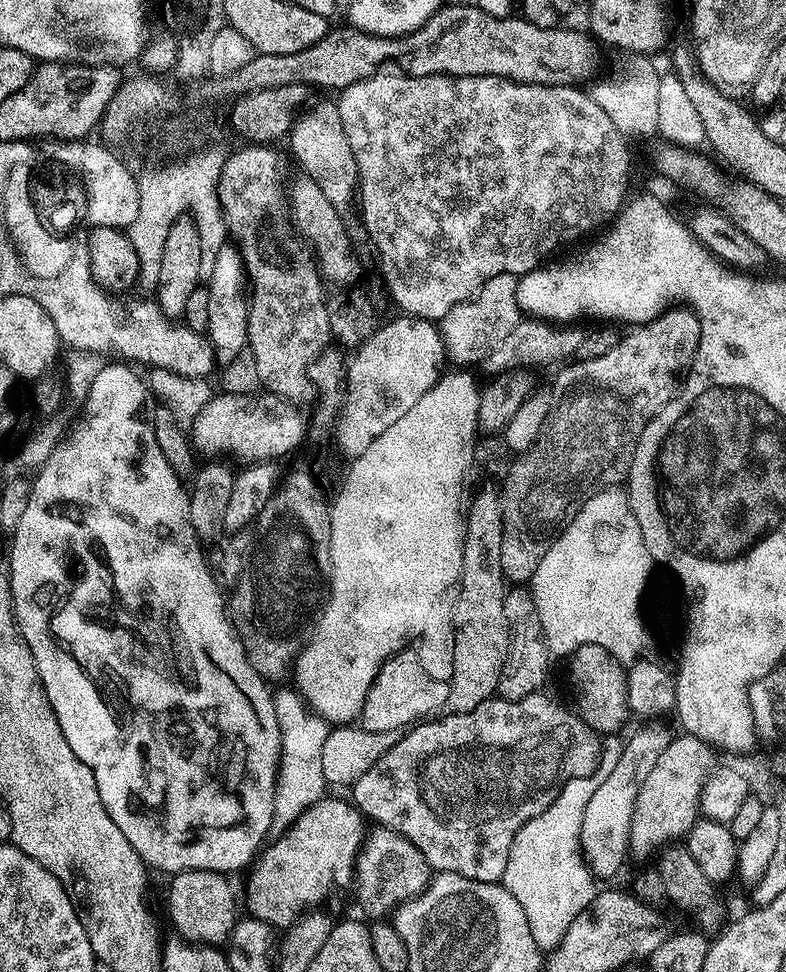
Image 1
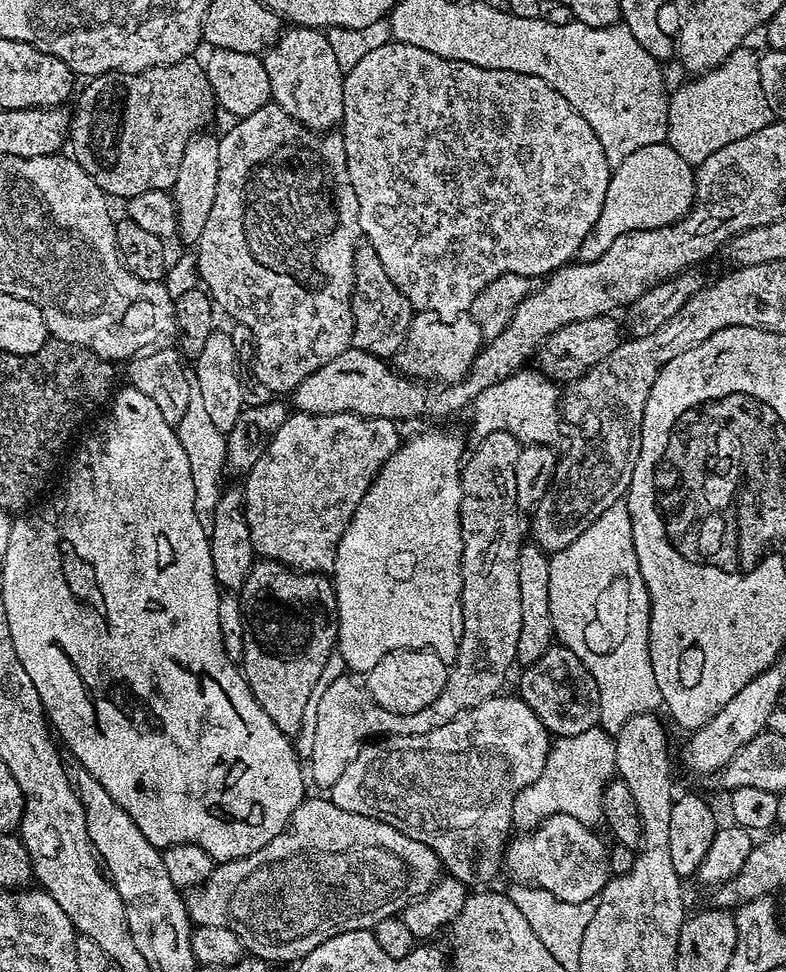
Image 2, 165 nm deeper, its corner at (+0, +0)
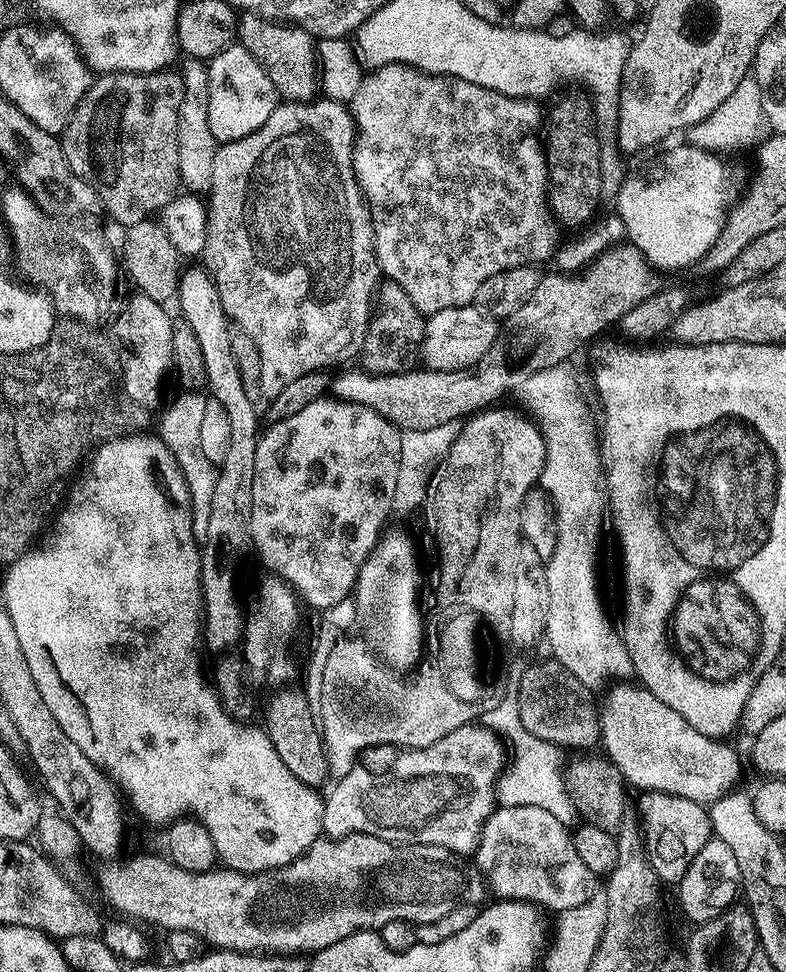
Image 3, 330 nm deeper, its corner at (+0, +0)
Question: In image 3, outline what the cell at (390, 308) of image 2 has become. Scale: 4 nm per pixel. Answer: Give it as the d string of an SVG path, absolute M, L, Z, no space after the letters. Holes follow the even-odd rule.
M383 283L378 290L378 303L368 324L368 337L364 339L359 367L372 376L394 376L413 371L417 367L417 357L422 352L425 319L425 313L420 312L414 302L410 302L410 294L406 294L402 286Z

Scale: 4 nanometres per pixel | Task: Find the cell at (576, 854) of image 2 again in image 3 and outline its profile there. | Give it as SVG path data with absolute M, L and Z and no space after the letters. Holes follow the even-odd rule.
M538 806L493 807L492 813L480 831L480 840L476 843L474 863L488 877L489 887L501 900L524 900L546 909L549 913L559 914L585 904L594 894L598 876L586 868L578 858L572 846L569 829L554 814L547 813Z

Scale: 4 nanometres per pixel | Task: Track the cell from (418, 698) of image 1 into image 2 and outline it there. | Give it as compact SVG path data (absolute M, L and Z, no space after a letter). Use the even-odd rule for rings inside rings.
M404 649L384 655L365 675L368 695L393 715L409 716L432 705L449 683L449 667L431 649Z

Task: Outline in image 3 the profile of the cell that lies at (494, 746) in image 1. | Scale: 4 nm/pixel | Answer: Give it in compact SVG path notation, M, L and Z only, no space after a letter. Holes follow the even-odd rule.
M471 723L446 734L446 738L438 738L438 742L425 748L401 750L381 746L369 748L366 756L368 764L357 762L345 776L335 781L336 785L331 785L332 793L323 797L324 813L320 827L325 837L339 838L357 832L392 840L392 832L397 832L400 835L397 837L407 838L414 844L433 844L461 854L475 853L480 831L494 807L496 778L506 762L505 749L495 732Z

